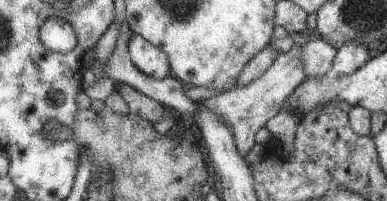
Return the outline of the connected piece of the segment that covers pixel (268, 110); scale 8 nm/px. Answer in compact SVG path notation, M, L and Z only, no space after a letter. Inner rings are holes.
M294 44L288 52L281 52L274 58L266 73L246 87L234 87L221 95L200 101L221 115L231 127L239 154L246 160L250 149L261 139L266 122L282 111L284 102L308 75L303 66L302 46Z

